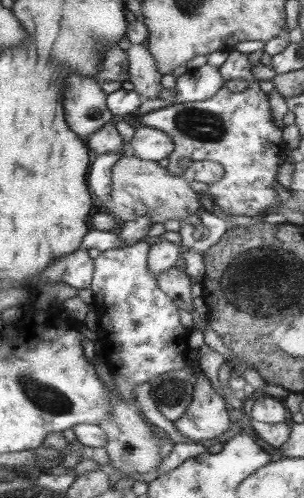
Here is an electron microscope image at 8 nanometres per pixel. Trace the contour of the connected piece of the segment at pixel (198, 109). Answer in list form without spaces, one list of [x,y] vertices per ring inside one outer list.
[[[236,50],[228,51],[225,61],[218,67],[218,74],[224,81],[230,79],[244,79],[248,83],[248,88],[241,92],[233,93],[222,85],[211,98],[204,101],[190,101],[186,103],[168,104],[166,107],[149,111],[138,119],[139,125],[146,125],[152,129],[162,130],[170,136],[173,143],[173,150],[167,157],[167,170],[172,175],[182,175],[184,168],[179,164],[180,159],[188,161],[214,161],[225,171],[220,180],[213,183],[190,182],[190,189],[196,193],[204,192],[212,198],[216,207],[228,215],[254,215],[266,216],[268,212],[283,210],[284,204],[278,199],[277,193],[272,189],[272,184],[276,181],[276,173],[279,165],[284,162],[280,155],[284,154],[287,147],[282,141],[282,129],[278,129],[271,121],[270,104],[267,94],[258,87],[257,79],[252,75],[252,66],[248,63],[247,55]]]

